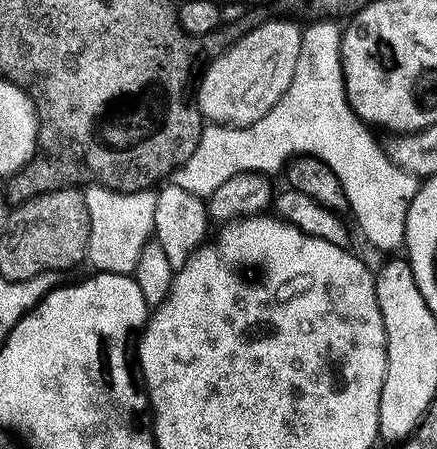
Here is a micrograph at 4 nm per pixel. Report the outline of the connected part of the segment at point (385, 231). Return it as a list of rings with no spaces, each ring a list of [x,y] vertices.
[[[317,19],[312,24],[301,42],[301,54],[293,81],[275,103],[275,107],[271,107],[271,111],[255,123],[244,127],[206,124],[195,155],[191,155],[185,165],[173,172],[172,184],[183,187],[183,191],[191,191],[196,197],[207,199],[217,187],[240,173],[280,174],[296,158],[318,157],[323,159],[323,163],[327,163],[327,167],[331,167],[331,171],[335,171],[335,175],[339,175],[339,183],[343,183],[343,191],[347,195],[348,212],[357,216],[357,225],[361,228],[362,235],[377,249],[400,250],[405,244],[407,211],[417,194],[418,178],[403,171],[385,154],[382,142],[373,138],[374,130],[361,121],[357,112],[349,105],[349,97],[345,94],[345,72],[341,66],[342,26],[337,26],[340,24],[333,19]]]

